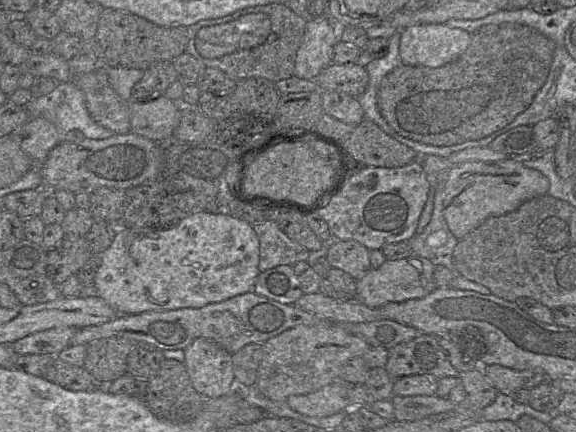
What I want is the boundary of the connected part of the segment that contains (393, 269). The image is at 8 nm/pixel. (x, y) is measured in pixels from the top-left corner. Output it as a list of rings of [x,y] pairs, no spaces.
[[[418,255],[386,260],[379,268],[371,268],[357,280],[357,301],[371,308],[381,308],[388,303],[424,298],[437,288],[434,270],[435,266],[428,259]]]

